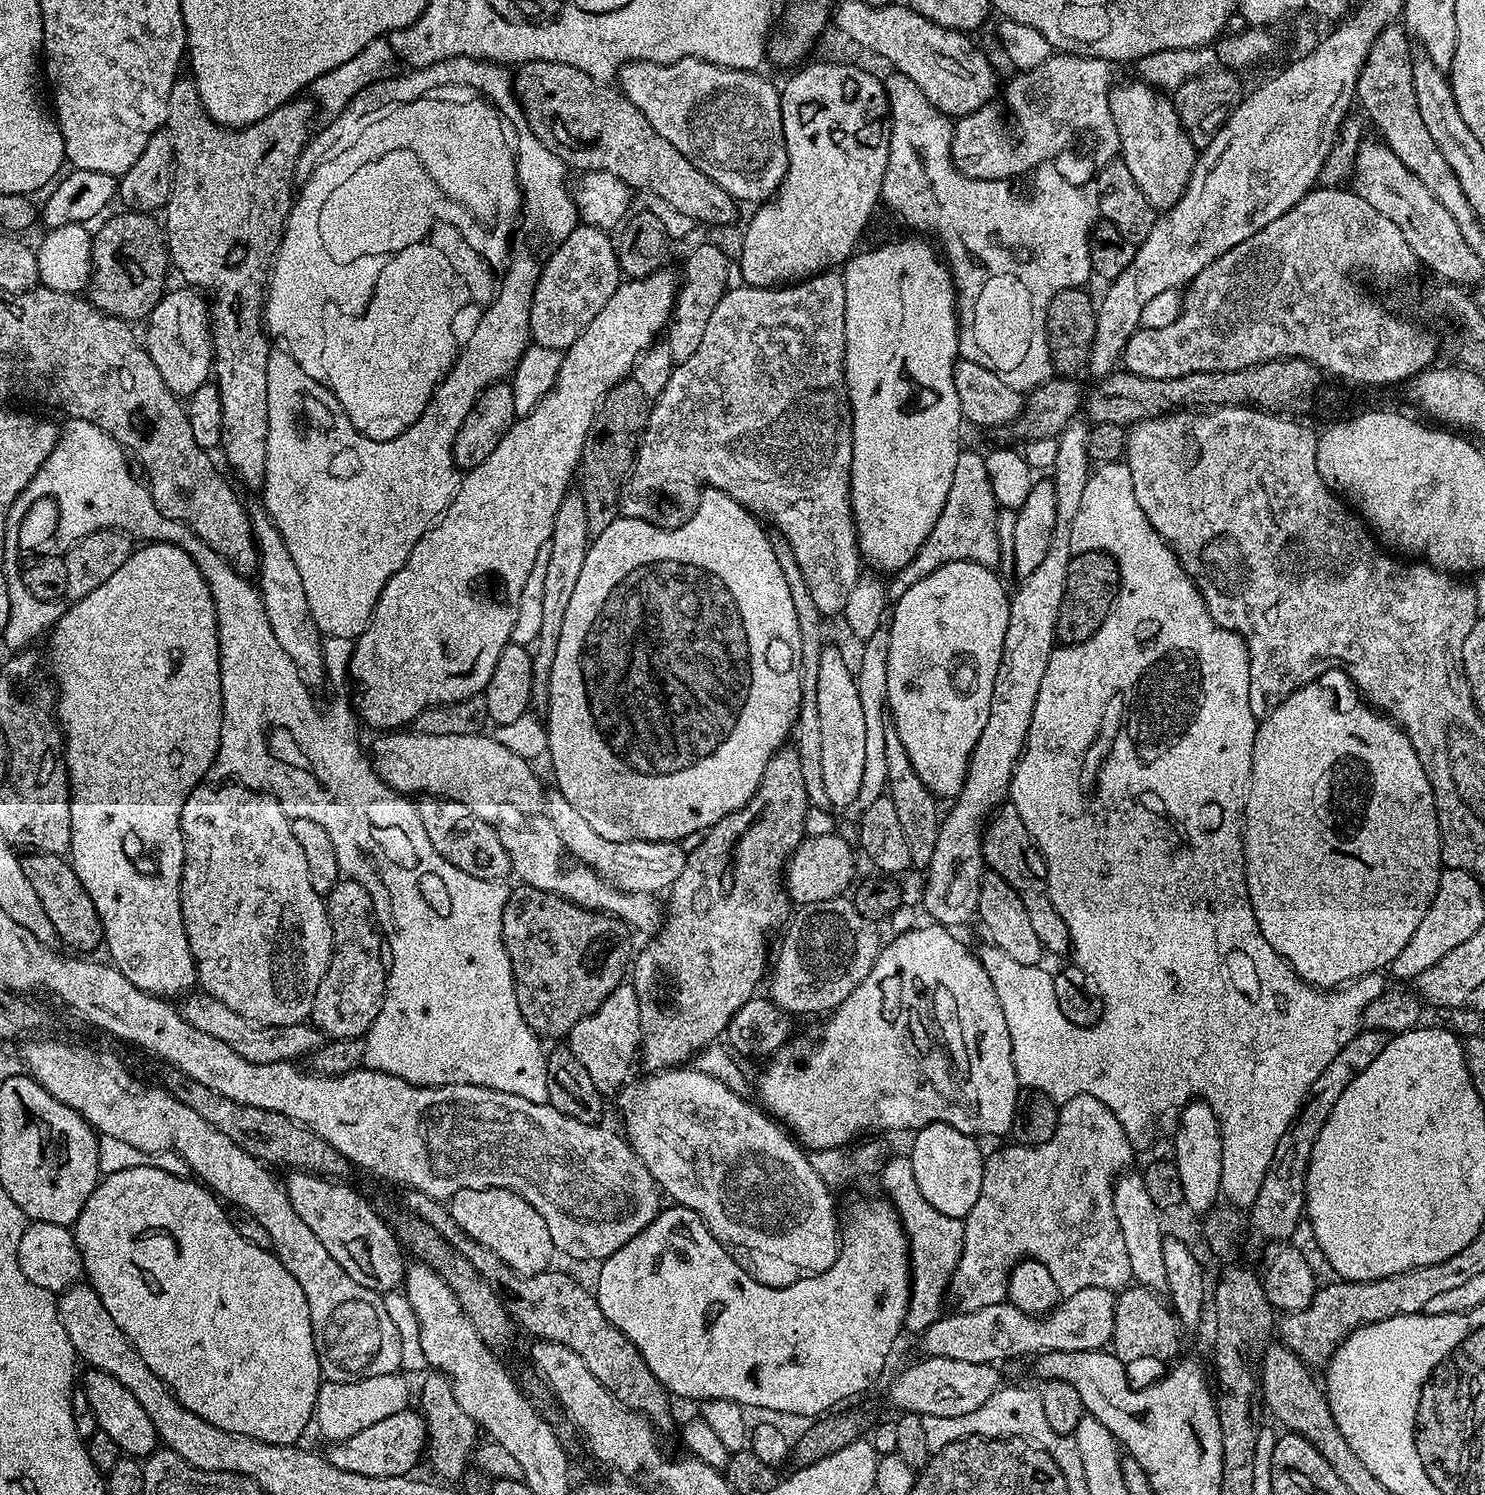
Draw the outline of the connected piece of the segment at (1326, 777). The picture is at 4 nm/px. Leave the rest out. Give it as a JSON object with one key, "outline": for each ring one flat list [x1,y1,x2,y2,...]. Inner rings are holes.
{"outline":[[1330,668,1322,673,1317,680,1312,680,1306,686,1294,690,1288,697,1277,706,1269,716,1263,717,1257,723,1256,737,1254,738,1254,750,1252,751,1252,781,1250,782,1250,794,1244,807,1244,877,1248,887,1248,897,1254,906,1254,918,1258,918,1258,926,1262,930,1262,938,1274,946,1274,950,1287,964,1296,971,1306,983,1313,988,1321,990,1335,990,1357,978,1367,976,1370,972,1380,972,1387,969,1402,954,1402,946,1410,942,1410,937,1414,935,1414,930,1418,927,1418,922,1422,922,1422,917,1426,915,1426,910,1430,910,1430,902,1434,902,1434,894,1438,890,1438,878,1442,871,1440,863,1440,823,1436,817,1436,803,1434,802,1434,790,1430,786,1430,778,1426,778,1426,770,1422,770,1422,762,1418,762,1418,754,1414,754,1414,746,1410,746,1410,738,1404,733,1404,729,1396,723,1390,716,1372,707,1365,702,1359,688,1352,683,1352,679,1345,672,1340,672,1336,668]]}

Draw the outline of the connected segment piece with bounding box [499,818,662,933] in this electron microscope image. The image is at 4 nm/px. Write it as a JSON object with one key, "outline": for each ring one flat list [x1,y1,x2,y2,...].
{"outline":[[540,818,537,824,529,828,499,829,502,846,509,855,511,875,520,884,529,884,538,890,556,892,572,904,580,908,589,908,595,912,606,912,623,920,629,929,651,933,662,923,662,904,650,892,623,892,606,882,592,868,571,858,566,858,562,840,558,838,558,830,546,818]]}

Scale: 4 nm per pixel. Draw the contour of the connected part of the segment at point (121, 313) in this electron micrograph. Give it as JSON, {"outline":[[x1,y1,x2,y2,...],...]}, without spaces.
{"outline":[[120,210,92,237,92,276,86,298,98,310,119,320,143,321,164,297,170,273,165,233,155,215,135,210]]}

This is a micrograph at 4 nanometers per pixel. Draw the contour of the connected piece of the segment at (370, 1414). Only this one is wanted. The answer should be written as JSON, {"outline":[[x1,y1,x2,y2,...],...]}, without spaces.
{"outline":[[391,1372,390,1374,378,1374,374,1378,362,1378,358,1382,324,1380,318,1390,318,1398,316,1399,315,1427,320,1427,321,1434,326,1438,325,1441,335,1442,346,1438,354,1438,354,1434,366,1430,366,1426,374,1426,374,1422,382,1422,382,1418,390,1418,390,1414,405,1411,409,1407,408,1384,403,1378,405,1379,403,1375]]}

